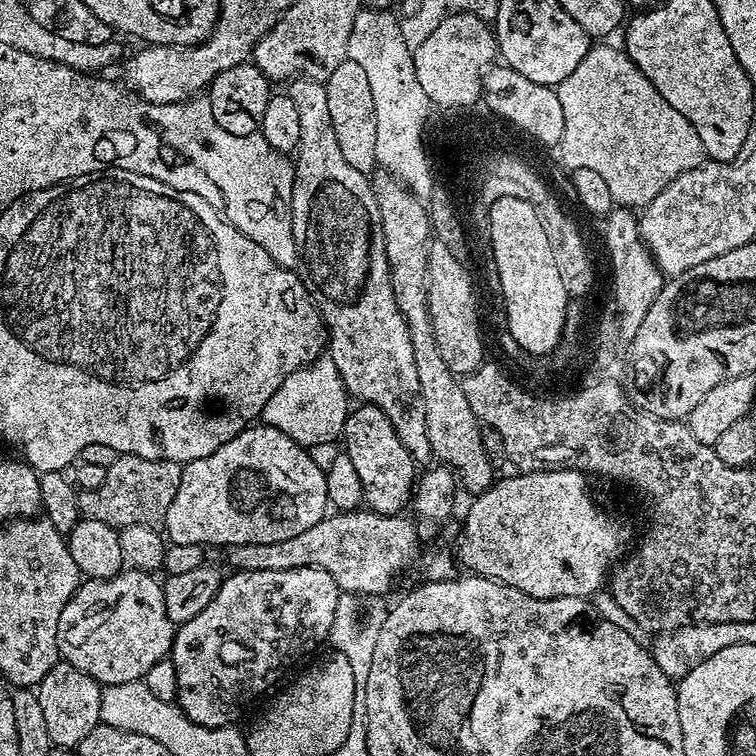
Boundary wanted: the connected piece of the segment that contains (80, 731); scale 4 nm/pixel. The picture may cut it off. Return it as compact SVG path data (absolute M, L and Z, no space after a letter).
M58 662L40 679L38 687L35 689L38 702L42 702L42 715L46 718L46 730L50 730L50 738L56 748L75 749L94 730L94 726L100 723L100 689L102 685L94 678L78 667L65 662Z

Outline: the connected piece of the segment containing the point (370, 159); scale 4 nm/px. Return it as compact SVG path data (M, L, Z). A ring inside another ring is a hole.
M347 60L338 66L324 83L327 86L330 122L333 123L334 134L337 135L341 153L354 170L365 174L371 173L370 170L373 168L378 150L380 150L380 143L377 138L374 99L365 69L361 65Z

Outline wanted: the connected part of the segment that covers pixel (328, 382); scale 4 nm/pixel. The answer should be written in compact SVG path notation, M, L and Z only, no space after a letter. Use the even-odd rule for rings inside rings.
M321 354L308 361L303 368L296 368L274 390L270 402L266 402L262 420L267 427L286 434L295 444L302 444L309 450L316 450L319 444L339 441L344 434L344 423L350 411L350 397L334 366L332 357Z

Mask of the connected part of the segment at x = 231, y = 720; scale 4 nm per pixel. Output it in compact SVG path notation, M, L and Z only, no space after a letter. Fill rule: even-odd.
M320 568L288 570L233 571L220 581L218 594L206 610L194 614L190 622L175 629L170 662L178 676L175 703L198 726L227 728L237 723L247 704L252 704L284 672L284 664L296 656L312 652L327 641L334 623L338 598L342 591L334 578Z

